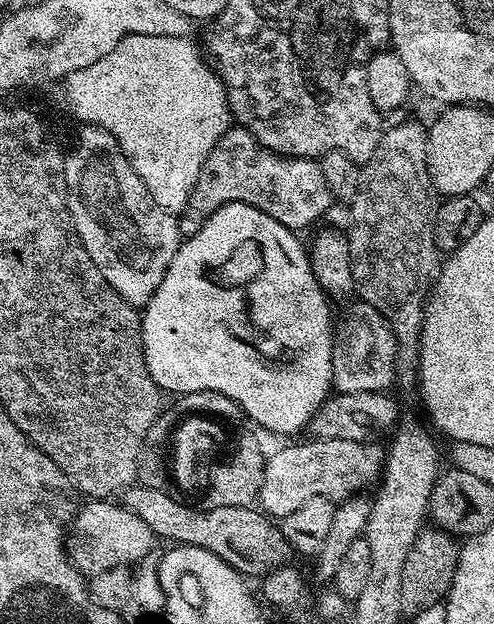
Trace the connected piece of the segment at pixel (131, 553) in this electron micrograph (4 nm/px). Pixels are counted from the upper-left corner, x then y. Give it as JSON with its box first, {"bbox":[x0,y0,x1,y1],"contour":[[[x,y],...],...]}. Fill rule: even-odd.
{"bbox":[64,499,156,577],"contour":[[[105,499],[86,501],[83,507],[81,504],[69,524],[68,534],[64,539],[70,562],[86,577],[116,566],[135,565],[134,563],[140,562],[153,549],[154,543],[156,544],[156,537],[152,529],[148,529],[148,525],[144,525],[144,521],[136,517],[136,513],[122,506],[121,502]]]}

